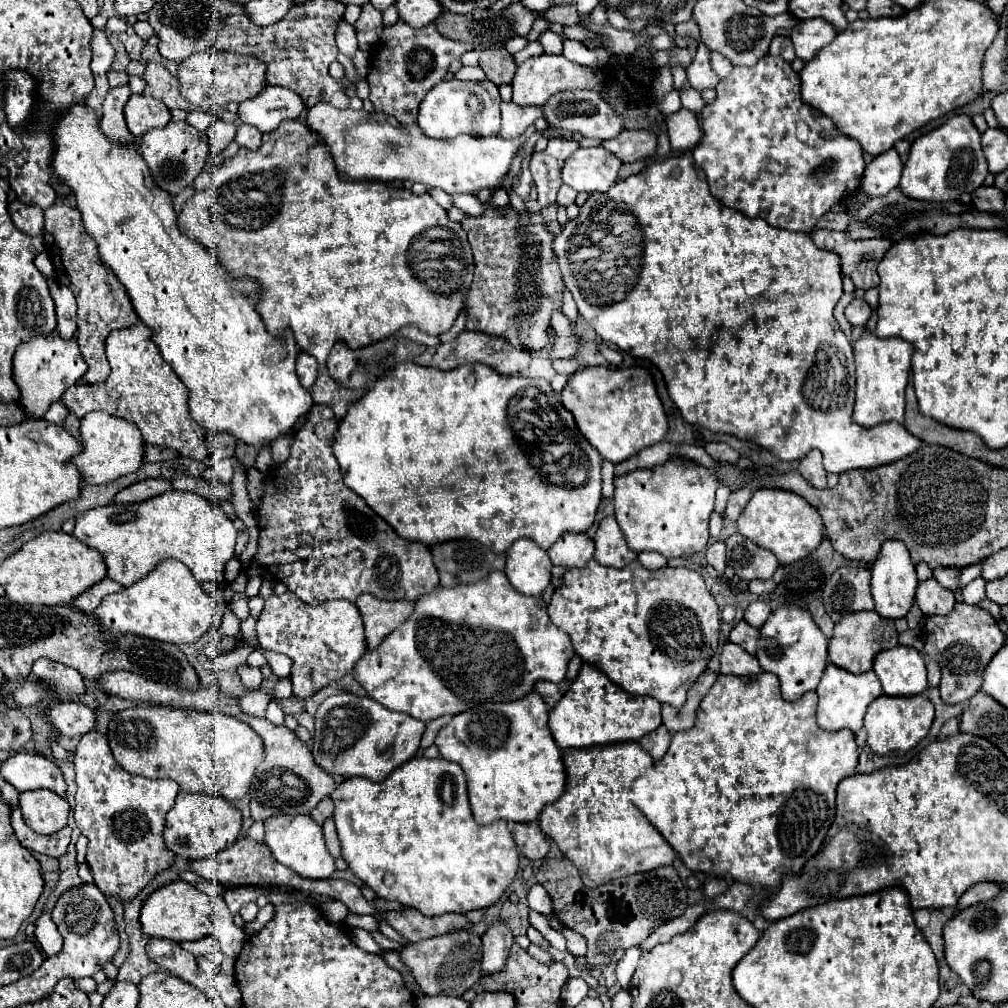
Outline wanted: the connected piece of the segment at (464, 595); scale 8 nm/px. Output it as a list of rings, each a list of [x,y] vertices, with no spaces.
[[[494,571],[490,573],[488,579],[484,581],[478,581],[474,585],[458,585],[458,587],[452,587],[452,589],[444,589],[444,587],[438,587],[434,593],[426,593],[424,597],[420,597],[416,601],[416,609],[412,613],[412,617],[394,633],[390,633],[386,637],[386,641],[380,643],[380,647],[376,651],[366,651],[366,655],[358,661],[358,665],[354,667],[354,673],[356,673],[356,679],[358,683],[366,689],[366,693],[382,703],[384,707],[388,709],[394,709],[394,711],[402,711],[402,713],[408,713],[424,723],[440,717],[440,715],[456,715],[456,713],[462,713],[466,709],[472,709],[476,705],[482,705],[482,703],[498,703],[498,701],[516,701],[516,699],[522,699],[524,695],[528,695],[532,689],[534,689],[534,683],[536,681],[552,681],[552,683],[560,683],[564,677],[566,677],[566,667],[568,667],[568,661],[572,659],[574,655],[574,647],[572,647],[572,641],[570,637],[558,629],[550,617],[548,617],[548,611],[546,611],[546,603],[540,599],[540,597],[526,597],[522,593],[518,593],[504,571]]]

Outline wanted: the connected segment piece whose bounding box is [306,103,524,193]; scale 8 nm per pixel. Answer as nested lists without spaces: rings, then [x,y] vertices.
[[[318,103],[306,113],[306,127],[324,141],[324,145],[330,145],[330,155],[334,159],[336,171],[346,173],[352,179],[372,179],[372,181],[404,181],[410,179],[414,183],[424,183],[426,187],[438,187],[446,193],[474,193],[484,187],[498,185],[504,175],[508,173],[510,159],[518,153],[520,143],[524,137],[518,139],[502,139],[498,135],[492,137],[468,137],[458,135],[454,139],[432,139],[422,133],[418,123],[402,125],[396,121],[396,117],[384,115],[384,113],[364,113],[364,109],[336,109],[328,103]]]

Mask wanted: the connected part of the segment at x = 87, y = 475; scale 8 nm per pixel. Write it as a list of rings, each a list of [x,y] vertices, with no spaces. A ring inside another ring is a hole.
[[[92,411],[82,419],[80,433],[80,443],[84,445],[84,451],[76,455],[72,461],[80,469],[84,483],[100,485],[116,481],[140,469],[144,457],[144,439],[140,435],[140,429],[132,421],[114,417],[106,411]]]

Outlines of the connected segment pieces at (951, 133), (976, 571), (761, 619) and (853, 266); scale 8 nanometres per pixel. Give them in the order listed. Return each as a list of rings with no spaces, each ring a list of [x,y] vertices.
[[[954,115],[942,127],[916,139],[904,165],[900,189],[910,199],[956,201],[962,193],[978,189],[988,175],[988,165],[980,149],[980,133],[968,115]]]
[[[978,563],[978,565],[970,565],[970,567],[966,567],[966,569],[962,569],[962,575],[960,575],[960,585],[964,587],[964,585],[968,585],[972,579],[976,579],[978,575],[982,573],[982,563]]]
[[[756,601],[756,603],[750,603],[746,607],[746,613],[744,613],[744,619],[746,623],[750,623],[752,627],[760,629],[764,623],[766,623],[766,617],[772,613],[770,605],[764,603],[764,601]]]
[[[826,229],[812,233],[812,241],[818,249],[834,251],[836,255],[840,255],[842,273],[854,281],[856,289],[864,291],[880,283],[876,267],[894,243],[890,239],[852,241],[846,233],[826,231]]]

